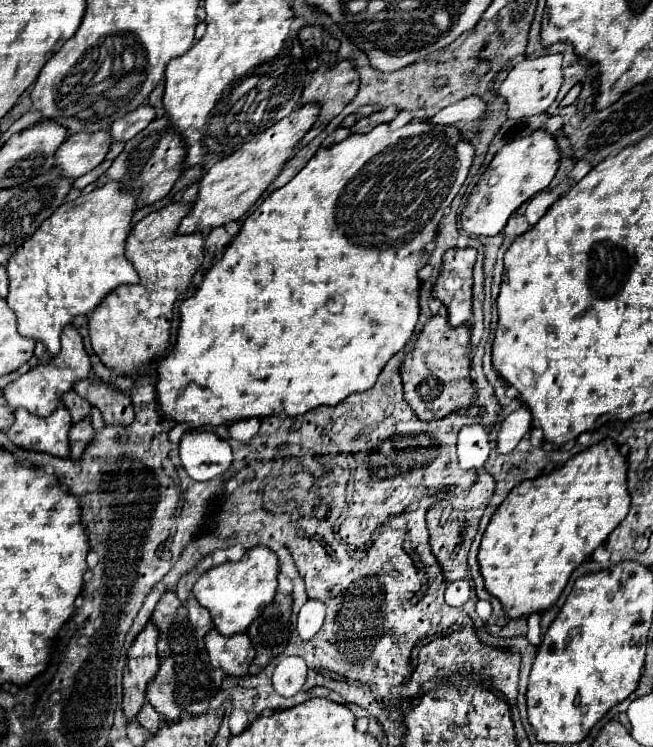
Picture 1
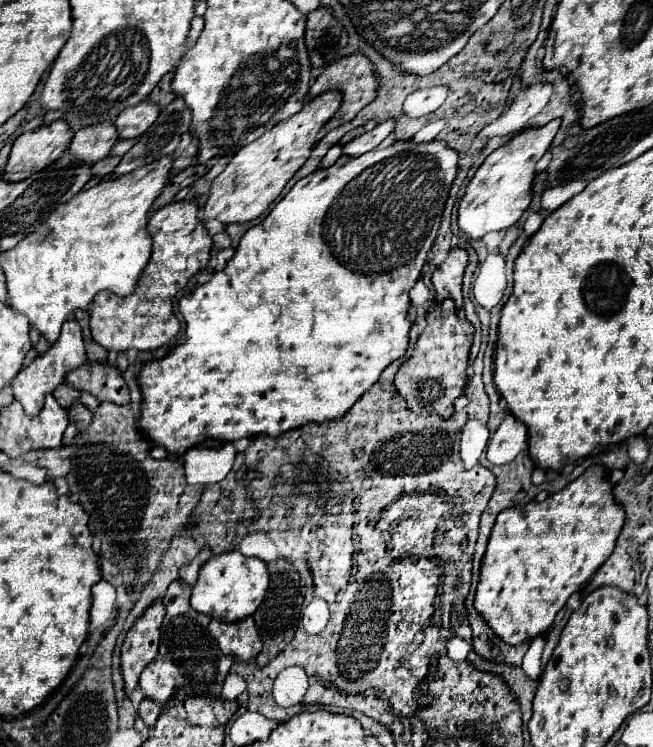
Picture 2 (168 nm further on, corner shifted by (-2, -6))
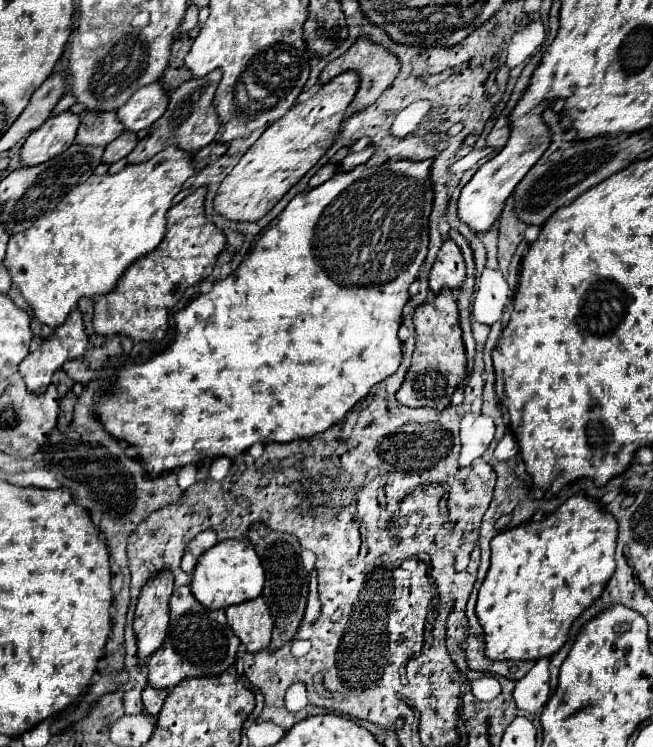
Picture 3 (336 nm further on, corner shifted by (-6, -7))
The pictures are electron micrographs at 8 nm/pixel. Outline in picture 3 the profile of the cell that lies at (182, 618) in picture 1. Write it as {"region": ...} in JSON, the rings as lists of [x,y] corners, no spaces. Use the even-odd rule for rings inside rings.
{"region":[[[181,586],[171,594],[171,622],[163,646],[149,658],[149,684],[157,690],[171,690],[181,680],[203,678],[203,676],[221,676],[237,660],[241,642],[227,628],[225,610],[207,610],[203,608],[189,586]]]}

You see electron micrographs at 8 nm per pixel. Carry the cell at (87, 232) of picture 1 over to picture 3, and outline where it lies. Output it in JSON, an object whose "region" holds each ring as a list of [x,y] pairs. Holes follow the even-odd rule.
{"region":[[[171,144],[143,164],[125,166],[119,174],[93,174],[27,232],[9,238],[3,264],[41,324],[59,328],[81,298],[113,292],[125,270],[159,246],[165,236],[165,212],[185,180],[195,174],[191,158],[193,154]]]}

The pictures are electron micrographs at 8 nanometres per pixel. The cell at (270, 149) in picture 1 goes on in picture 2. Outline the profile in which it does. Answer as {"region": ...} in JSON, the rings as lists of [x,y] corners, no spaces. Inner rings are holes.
{"region":[[[325,91],[323,95],[307,101],[299,115],[279,121],[271,131],[263,133],[253,143],[239,149],[221,175],[215,177],[209,199],[203,207],[203,219],[217,219],[221,223],[247,223],[257,219],[283,191],[287,181],[309,159],[321,127],[339,109],[339,91]]]}

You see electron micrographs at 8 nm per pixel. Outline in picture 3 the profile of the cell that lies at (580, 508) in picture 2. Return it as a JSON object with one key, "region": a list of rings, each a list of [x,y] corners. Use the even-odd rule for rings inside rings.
{"region":[[[577,492],[565,504],[561,504],[553,514],[549,514],[547,518],[543,518],[539,522],[531,520],[531,522],[525,522],[525,524],[519,524],[515,528],[499,532],[491,540],[491,566],[489,566],[487,576],[485,576],[485,582],[479,588],[479,598],[477,598],[477,618],[479,618],[479,624],[483,626],[483,632],[485,632],[487,656],[491,656],[493,660],[509,660],[509,658],[511,660],[537,660],[539,656],[555,654],[565,644],[573,620],[599,596],[599,592],[605,588],[605,582],[615,572],[615,544],[617,544],[617,522],[615,522],[615,518],[595,498],[589,498],[585,492]]]}

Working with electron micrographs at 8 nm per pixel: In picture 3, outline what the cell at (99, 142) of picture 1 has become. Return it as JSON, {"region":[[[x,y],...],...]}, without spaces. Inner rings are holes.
{"region":[[[85,112],[81,118],[81,126],[79,126],[75,142],[81,146],[105,148],[123,130],[125,128],[123,124],[119,124],[115,112]]]}

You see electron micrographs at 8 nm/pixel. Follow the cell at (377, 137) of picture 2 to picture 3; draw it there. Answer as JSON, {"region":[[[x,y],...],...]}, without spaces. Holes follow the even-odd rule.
{"region":[[[367,146],[367,148],[363,148],[361,152],[351,152],[351,154],[347,154],[345,160],[341,162],[341,170],[347,172],[347,170],[351,170],[351,168],[363,164],[363,162],[367,162],[373,154],[375,154],[375,146]]]}

